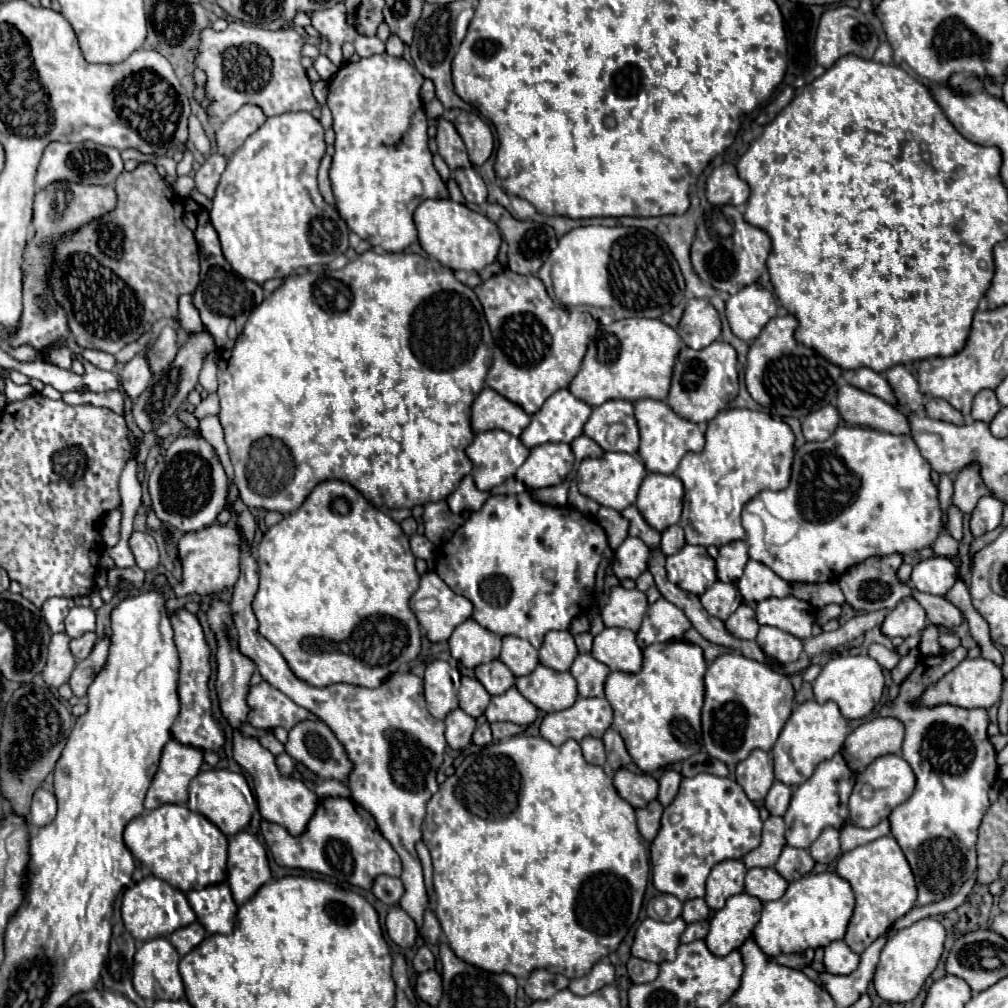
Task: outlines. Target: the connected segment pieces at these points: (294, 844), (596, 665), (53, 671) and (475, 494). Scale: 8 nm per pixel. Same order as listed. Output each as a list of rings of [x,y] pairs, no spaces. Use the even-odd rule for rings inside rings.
[[[322,798],[308,824],[308,830],[300,838],[290,836],[288,830],[266,820],[262,822],[262,834],[276,864],[286,868],[320,872],[324,876],[348,882],[364,890],[370,890],[376,876],[380,874],[386,876],[402,874],[402,862],[398,854],[394,852],[390,842],[380,834],[370,812],[366,812],[352,800]]]
[[[578,654],[570,672],[578,682],[580,696],[604,696],[604,680],[610,668],[598,662],[592,654]]]
[[[66,632],[52,636],[52,642],[48,646],[48,662],[42,670],[42,678],[46,684],[62,686],[68,682],[72,668],[76,666],[76,658],[72,656],[68,644],[70,636]]]
[[[466,476],[460,486],[446,498],[450,510],[454,514],[462,514],[462,512],[476,512],[482,508],[482,504],[490,498],[488,492],[480,492],[476,486],[474,486],[474,480],[472,476]]]

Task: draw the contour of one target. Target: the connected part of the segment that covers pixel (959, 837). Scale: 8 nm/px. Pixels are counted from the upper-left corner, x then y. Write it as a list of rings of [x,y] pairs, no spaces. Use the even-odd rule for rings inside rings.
[[[958,648],[948,654],[940,656],[920,656],[916,668],[910,672],[910,676],[902,682],[900,692],[892,706],[884,706],[880,710],[882,716],[894,716],[904,722],[906,726],[906,738],[904,738],[904,754],[902,758],[912,766],[916,774],[916,790],[904,804],[896,806],[890,814],[890,828],[892,836],[898,840],[900,848],[904,850],[910,868],[916,876],[918,884],[918,904],[928,904],[934,900],[942,900],[950,894],[956,894],[958,888],[970,878],[970,874],[976,872],[976,838],[978,838],[978,826],[982,816],[986,814],[990,800],[988,792],[996,780],[996,750],[990,744],[988,738],[988,712],[986,710],[966,710],[958,706],[936,706],[936,708],[914,708],[910,706],[910,700],[920,696],[920,692],[940,680],[944,674],[948,674],[960,660],[964,660],[968,654],[966,648]]]

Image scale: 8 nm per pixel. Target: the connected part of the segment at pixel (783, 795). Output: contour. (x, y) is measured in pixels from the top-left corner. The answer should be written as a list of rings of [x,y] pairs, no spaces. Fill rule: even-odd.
[[[776,780],[776,782],[772,784],[772,788],[770,788],[770,792],[766,794],[764,804],[766,804],[766,808],[768,808],[770,814],[774,814],[774,816],[784,816],[784,812],[788,810],[790,798],[792,798],[790,786],[786,786],[784,782]]]

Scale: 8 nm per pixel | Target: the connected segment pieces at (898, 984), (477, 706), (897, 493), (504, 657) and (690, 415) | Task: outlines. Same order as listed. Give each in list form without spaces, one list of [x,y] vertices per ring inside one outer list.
[[[924,918],[916,924],[896,932],[892,938],[888,938],[886,946],[882,948],[880,962],[876,966],[874,974],[874,986],[882,1000],[886,1002],[910,1002],[918,996],[920,988],[924,986],[924,980],[934,972],[942,950],[944,950],[944,938],[946,930],[936,918]]]
[[[462,676],[458,698],[460,698],[460,708],[474,718],[482,716],[490,702],[490,694],[486,692],[486,688],[476,678],[470,678],[470,676]]]
[[[838,426],[836,432],[824,440],[824,442],[806,442],[802,448],[796,450],[796,456],[794,456],[794,464],[792,464],[792,478],[790,478],[790,484],[784,488],[784,490],[778,490],[778,492],[772,492],[772,490],[764,490],[760,492],[754,498],[760,498],[766,508],[778,516],[778,518],[794,518],[798,524],[800,524],[800,530],[798,534],[786,542],[784,546],[774,546],[774,544],[766,544],[764,542],[764,524],[760,518],[756,518],[756,514],[750,514],[746,510],[746,505],[742,510],[742,526],[745,530],[745,541],[750,546],[750,558],[752,560],[758,560],[762,564],[766,564],[770,570],[774,570],[782,580],[786,582],[838,582],[840,576],[854,564],[860,564],[864,562],[866,558],[872,558],[872,556],[888,556],[888,554],[902,554],[902,556],[908,556],[908,554],[914,554],[926,546],[932,546],[932,542],[938,538],[938,534],[942,532],[944,528],[944,512],[940,508],[940,500],[938,500],[938,486],[932,482],[930,478],[930,464],[922,458],[916,442],[912,440],[912,436],[908,434],[888,434],[888,432],[880,432],[880,430],[872,430],[872,428],[860,428],[860,426]]]
[[[504,636],[500,660],[512,670],[516,678],[526,676],[538,666],[538,650],[528,640],[516,636]]]
[[[716,340],[704,350],[692,350],[684,346],[680,350],[680,356],[674,366],[674,376],[672,376],[672,388],[668,394],[666,404],[682,418],[700,424],[700,422],[710,422],[718,412],[726,410],[728,404],[736,398],[738,394],[738,370],[736,370],[736,350],[722,342]]]

